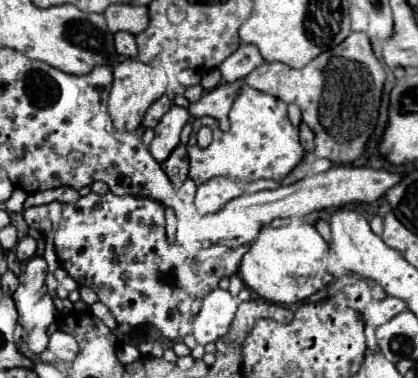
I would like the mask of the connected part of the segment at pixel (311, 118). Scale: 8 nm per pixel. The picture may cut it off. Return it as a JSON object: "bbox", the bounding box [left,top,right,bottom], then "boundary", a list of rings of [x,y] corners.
{"bbox":[245,33,385,163],"boundary":[[[351,33],[335,49],[317,55],[301,69],[293,69],[285,63],[263,63],[245,77],[245,83],[301,107],[305,123],[315,133],[317,157],[327,157],[335,163],[353,163],[363,153],[363,147],[375,129],[385,69],[373,55],[369,37],[365,33]]]}

